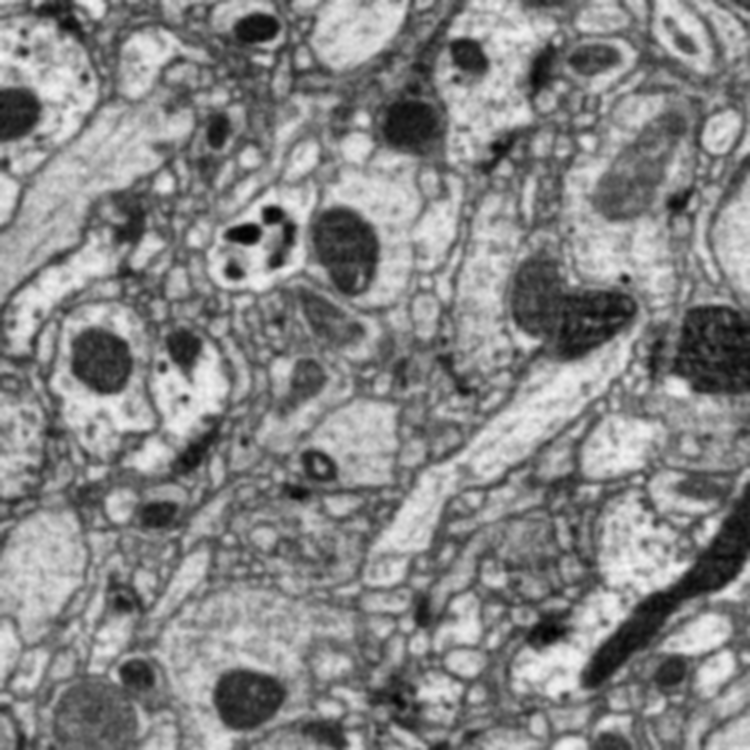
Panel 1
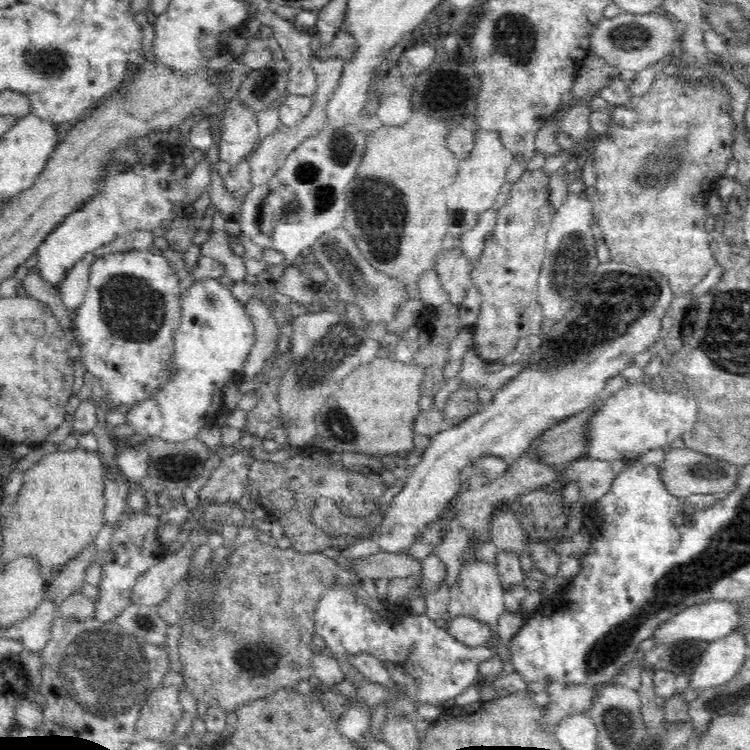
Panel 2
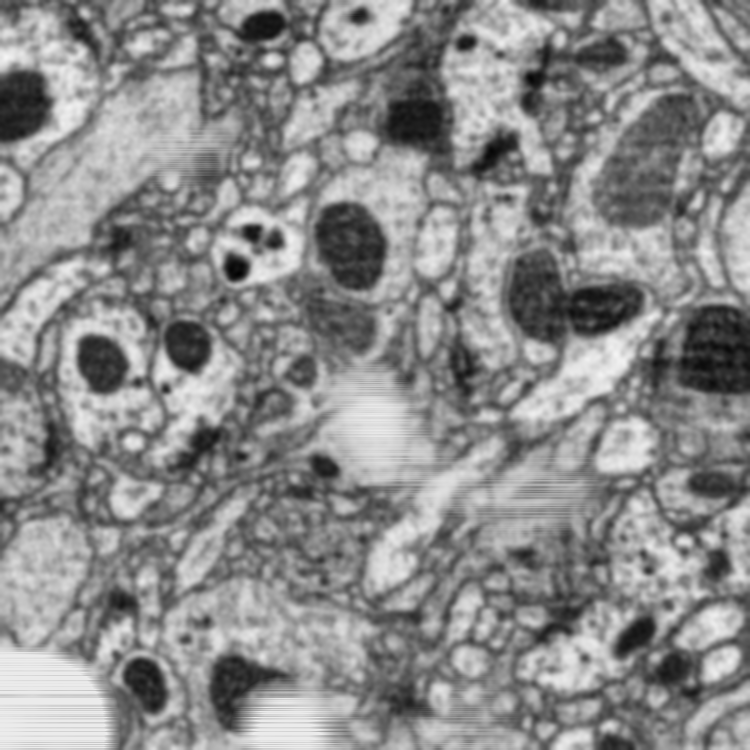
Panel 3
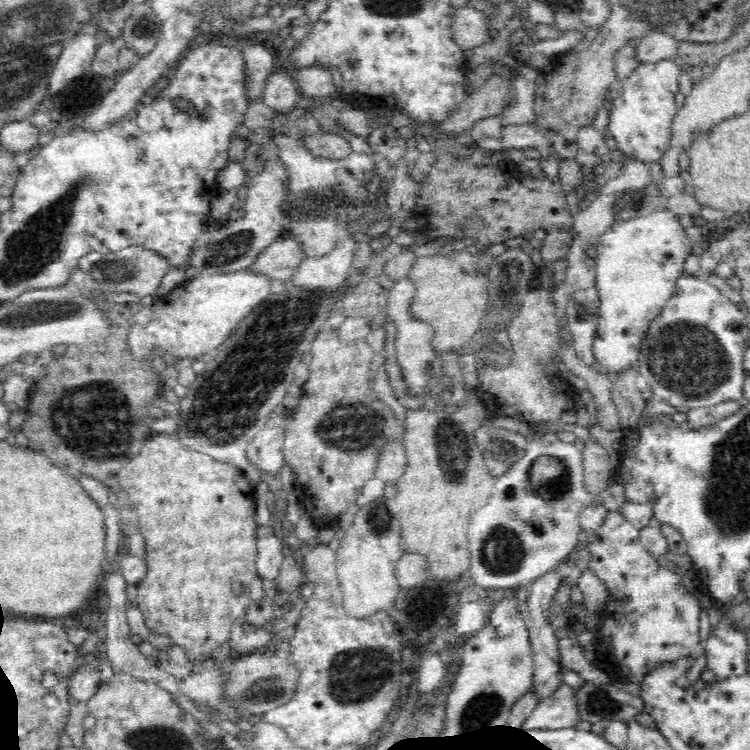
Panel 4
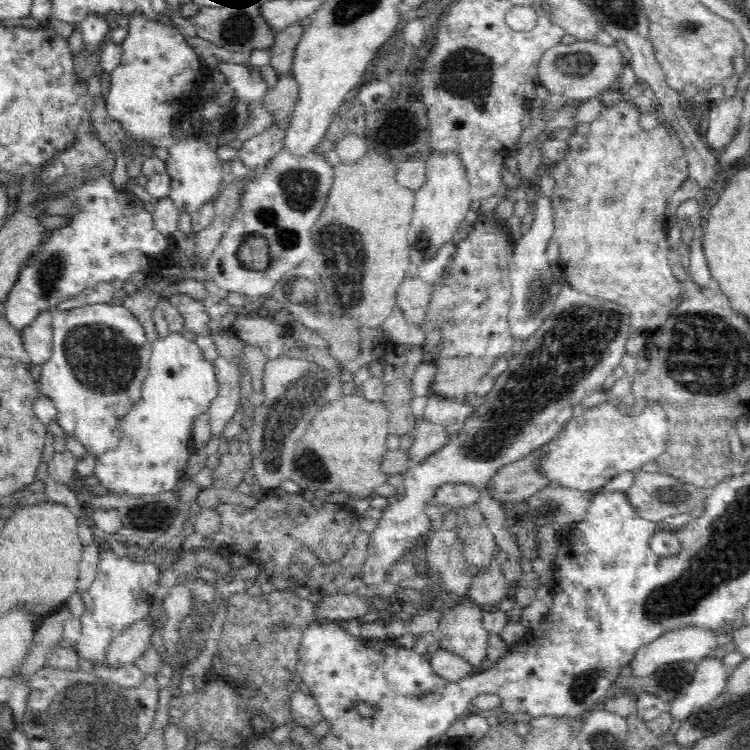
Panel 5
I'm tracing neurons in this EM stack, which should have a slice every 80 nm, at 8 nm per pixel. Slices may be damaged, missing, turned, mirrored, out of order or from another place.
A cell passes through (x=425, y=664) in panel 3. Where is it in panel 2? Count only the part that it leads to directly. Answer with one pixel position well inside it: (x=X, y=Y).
(x=478, y=595)

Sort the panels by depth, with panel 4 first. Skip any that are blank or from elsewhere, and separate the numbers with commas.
4, 5, 2, 1, 3

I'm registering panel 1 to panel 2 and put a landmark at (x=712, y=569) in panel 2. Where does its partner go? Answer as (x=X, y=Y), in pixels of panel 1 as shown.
(x=695, y=589)

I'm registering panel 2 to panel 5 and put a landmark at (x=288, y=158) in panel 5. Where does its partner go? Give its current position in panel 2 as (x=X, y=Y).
(x=329, y=117)

